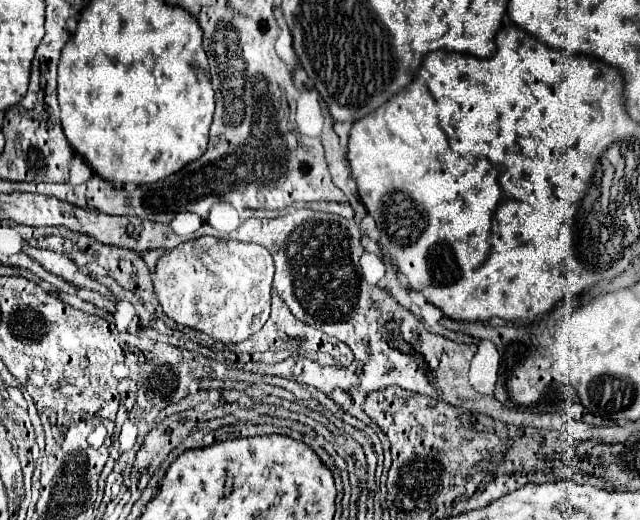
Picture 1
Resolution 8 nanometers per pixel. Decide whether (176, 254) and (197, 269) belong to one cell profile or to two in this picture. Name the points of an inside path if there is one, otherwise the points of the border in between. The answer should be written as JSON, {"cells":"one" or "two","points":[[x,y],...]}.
{"cells":"one","points":[[173,258],[196,262]]}

